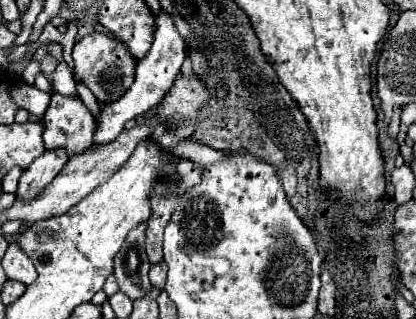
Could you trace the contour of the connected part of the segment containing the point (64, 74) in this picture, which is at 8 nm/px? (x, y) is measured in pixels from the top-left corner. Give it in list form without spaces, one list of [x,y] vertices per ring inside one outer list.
[[[65,60],[59,62],[59,66],[53,72],[53,86],[59,94],[63,96],[77,96],[77,88],[75,88],[75,80],[71,74],[71,68],[67,66]]]

